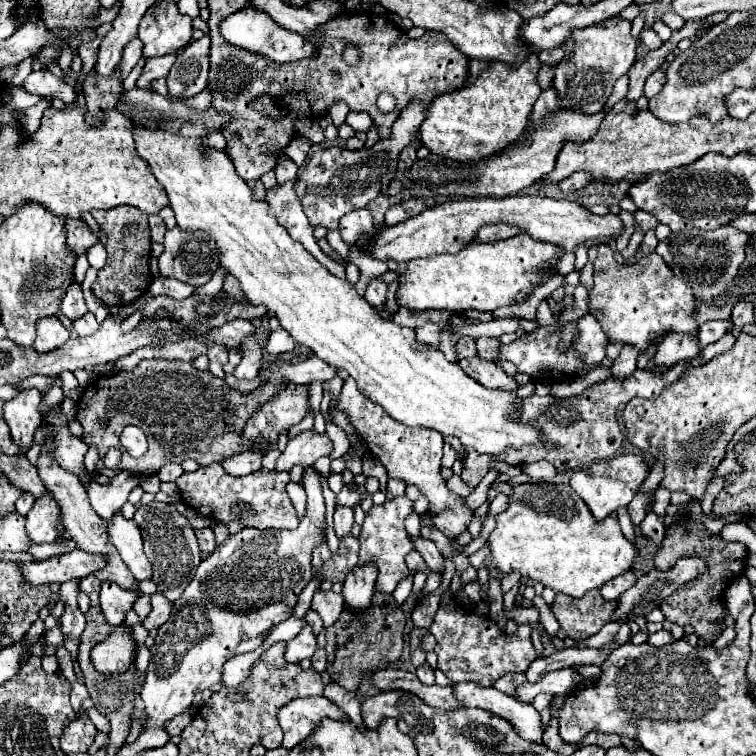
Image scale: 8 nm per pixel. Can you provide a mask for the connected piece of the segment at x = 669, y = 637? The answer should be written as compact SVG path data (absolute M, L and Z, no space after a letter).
M660 630L660 632L654 632L654 634L650 634L650 636L648 636L648 642L656 644L656 646L672 644L672 642L676 642L676 640L678 640L678 638L674 638L674 634L672 634L672 632L668 632L668 630Z

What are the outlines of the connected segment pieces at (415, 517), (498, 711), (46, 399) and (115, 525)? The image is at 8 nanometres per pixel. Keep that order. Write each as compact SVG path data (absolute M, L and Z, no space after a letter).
M413 512L408 515L405 520L405 528L414 539L422 537L420 533L420 516L417 513Z
M460 682L452 684L454 698L462 706L474 706L474 708L484 708L490 710L496 716L506 718L508 722L516 724L516 730L520 736L526 740L542 740L542 724L540 724L540 714L532 704L524 704L516 700L514 696L508 696L494 686L480 686L476 682Z
M56 378L56 384L54 388L42 396L42 408L48 408L48 404L60 404L64 400L64 394L62 394L62 380Z
M114 512L112 520L108 520L108 540L116 546L120 558L130 568L136 580L152 578L152 566L142 550L142 534L134 520L122 516L122 512Z

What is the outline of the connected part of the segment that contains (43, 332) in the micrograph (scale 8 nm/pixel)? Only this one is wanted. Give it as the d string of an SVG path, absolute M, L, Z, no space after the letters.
M56 316L44 318L38 324L38 336L34 342L34 350L36 352L52 352L56 348L60 348L62 344L68 342L68 330L62 326L62 322Z

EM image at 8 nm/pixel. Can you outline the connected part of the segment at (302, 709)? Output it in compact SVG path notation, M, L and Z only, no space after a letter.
M316 696L316 698L296 698L288 702L284 708L278 712L278 722L284 732L282 746L286 750L294 748L298 742L306 740L324 718L332 720L342 720L346 722L348 716L342 712L340 706L336 706L332 700L326 696Z

